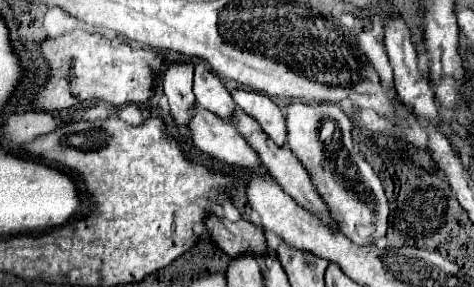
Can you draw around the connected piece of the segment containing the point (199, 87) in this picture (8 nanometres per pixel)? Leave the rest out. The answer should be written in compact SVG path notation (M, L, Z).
M202 62L194 64L194 94L202 108L218 114L224 120L232 120L236 104L230 92L224 88L220 78L212 74Z

